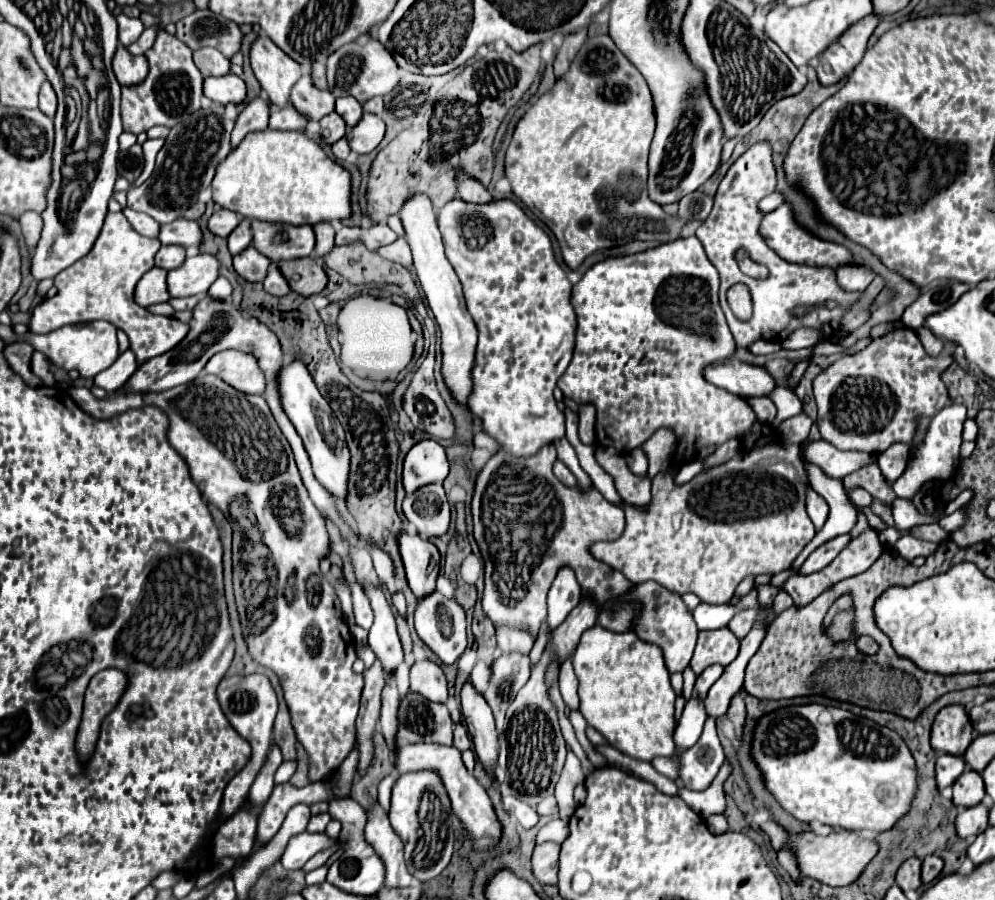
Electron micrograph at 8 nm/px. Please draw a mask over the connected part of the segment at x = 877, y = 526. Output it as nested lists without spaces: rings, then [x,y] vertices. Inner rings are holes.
[[[859,507],[859,510],[867,516],[869,525],[877,532],[885,530],[888,526],[887,524],[876,514],[874,514],[869,508]]]

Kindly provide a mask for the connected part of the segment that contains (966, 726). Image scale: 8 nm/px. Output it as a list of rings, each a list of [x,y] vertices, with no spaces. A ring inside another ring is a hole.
[[[962,705],[944,707],[932,727],[932,747],[938,753],[964,755],[974,739],[974,727]]]

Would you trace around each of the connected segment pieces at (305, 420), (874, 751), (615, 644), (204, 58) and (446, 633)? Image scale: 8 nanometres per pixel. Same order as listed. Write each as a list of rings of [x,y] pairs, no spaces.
[[[300,359],[284,363],[278,371],[278,393],[282,401],[282,409],[294,423],[294,429],[302,437],[302,443],[308,451],[312,469],[316,479],[340,499],[346,499],[346,481],[348,481],[348,467],[350,467],[350,453],[344,439],[344,429],[338,423],[336,415],[332,413],[328,401],[320,395],[312,375],[308,373],[306,365]]]
[[[824,705],[788,707],[764,715],[758,721],[758,735],[752,747],[768,789],[780,801],[780,805],[804,823],[820,821],[824,825],[848,829],[848,831],[888,831],[908,811],[918,791],[914,757],[904,739],[888,727],[874,725],[874,721],[858,717],[850,711]]]
[[[596,623],[582,635],[572,663],[580,679],[580,713],[612,747],[642,761],[676,753],[672,739],[676,695],[662,649],[642,641],[636,633],[614,633]]]
[[[202,47],[192,51],[194,65],[200,69],[204,77],[208,75],[228,75],[230,73],[230,61],[214,47]]]
[[[438,591],[430,593],[430,597],[418,599],[418,607],[414,613],[414,623],[418,637],[440,657],[442,663],[452,665],[466,649],[466,613],[460,603],[442,597]]]

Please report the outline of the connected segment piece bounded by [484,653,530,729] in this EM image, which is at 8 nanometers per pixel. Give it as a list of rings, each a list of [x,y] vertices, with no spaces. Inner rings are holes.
[[[502,653],[496,655],[492,663],[490,687],[484,693],[486,703],[490,705],[496,725],[502,729],[504,713],[516,693],[526,685],[530,677],[530,657],[520,653]]]

